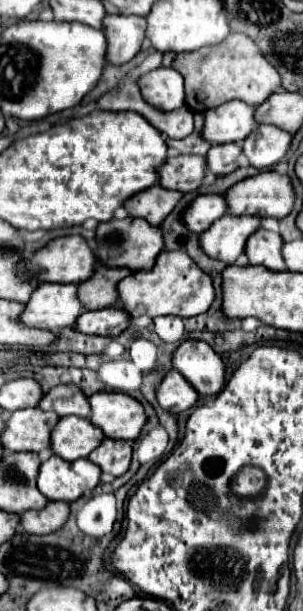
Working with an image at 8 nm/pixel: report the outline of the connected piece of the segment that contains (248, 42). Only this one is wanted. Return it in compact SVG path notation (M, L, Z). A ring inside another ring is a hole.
M232 33L214 47L202 47L190 53L164 53L164 67L176 69L186 83L186 107L194 113L214 109L226 101L240 99L252 107L262 105L276 89L282 87L282 77L266 61L258 45L242 33Z

